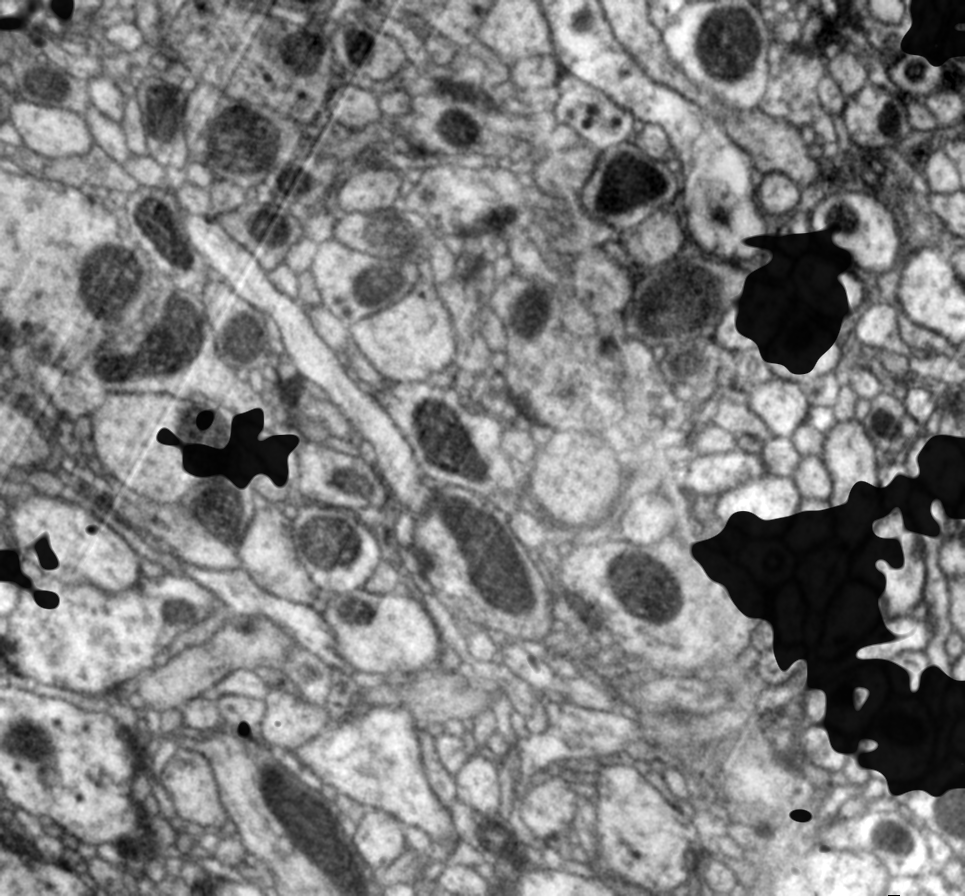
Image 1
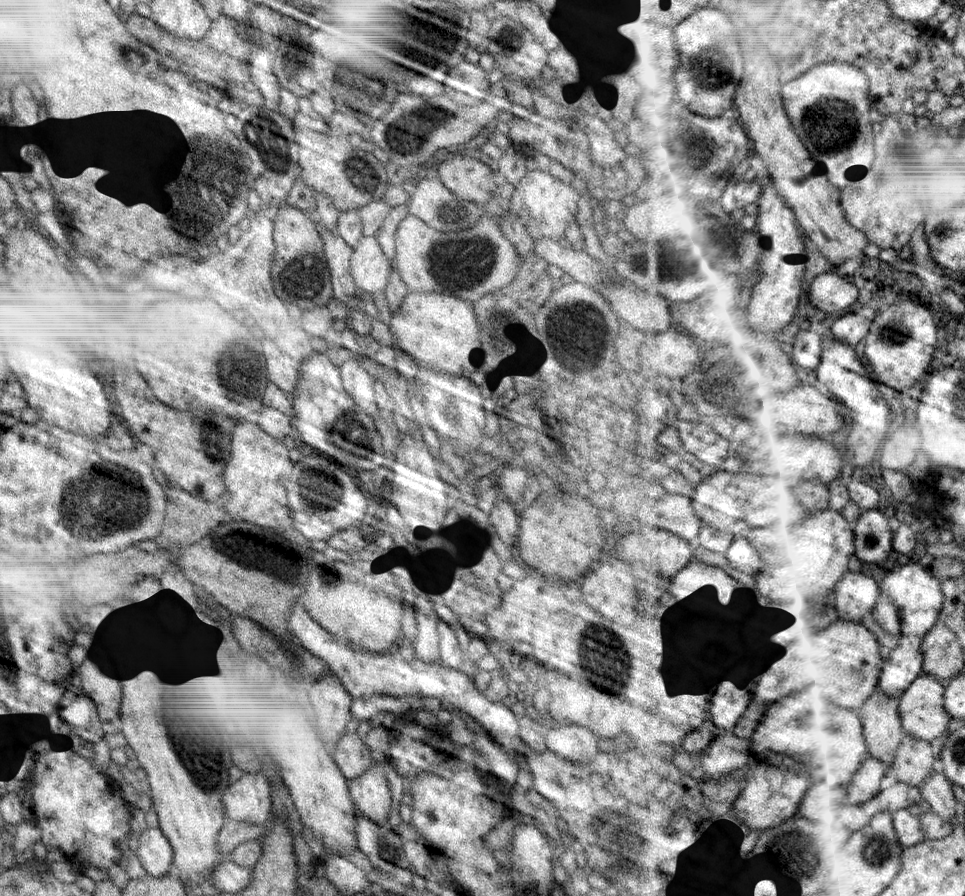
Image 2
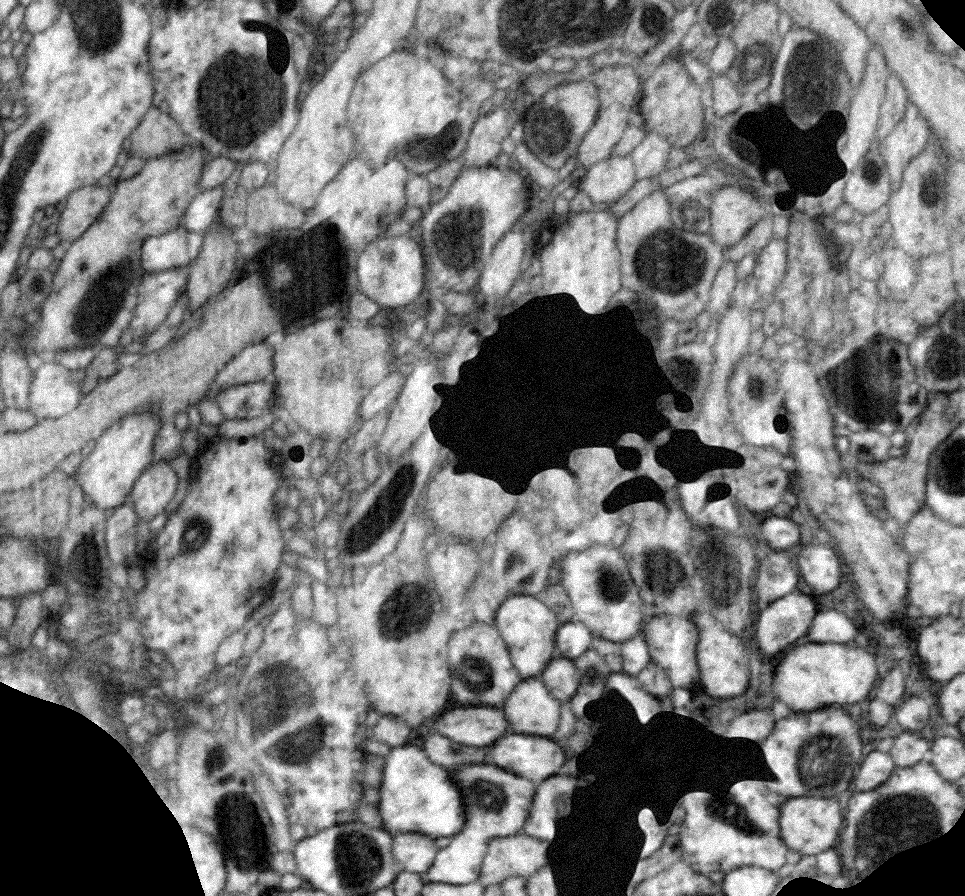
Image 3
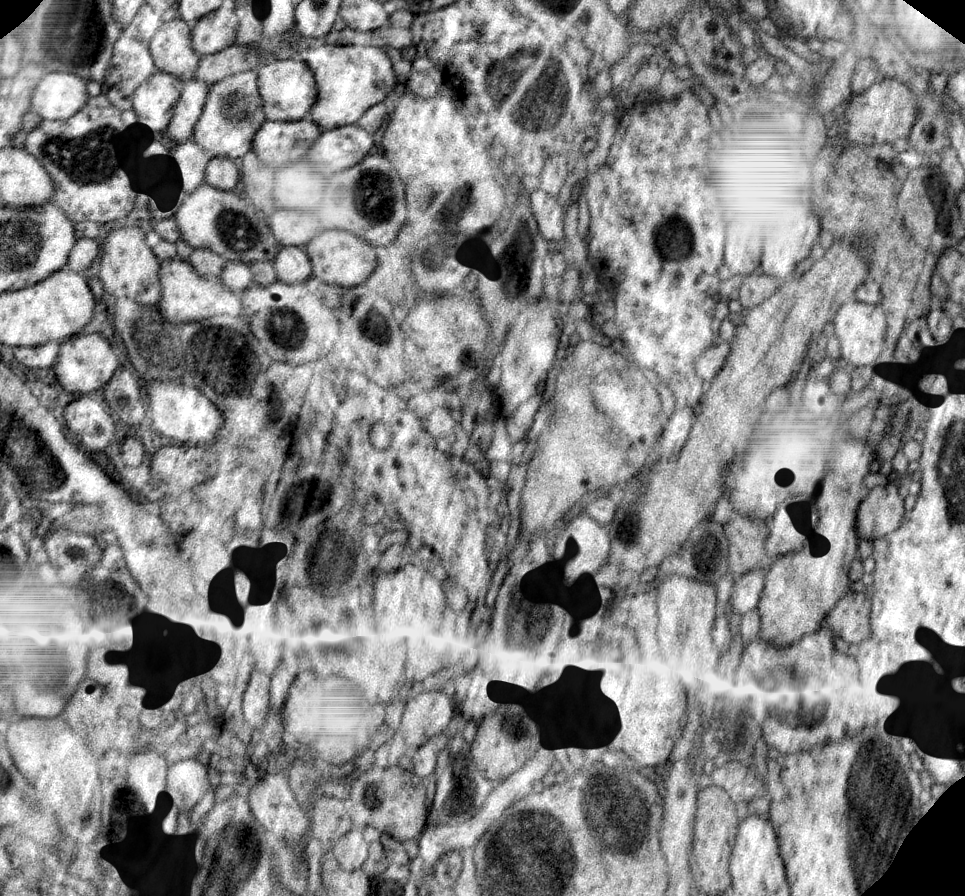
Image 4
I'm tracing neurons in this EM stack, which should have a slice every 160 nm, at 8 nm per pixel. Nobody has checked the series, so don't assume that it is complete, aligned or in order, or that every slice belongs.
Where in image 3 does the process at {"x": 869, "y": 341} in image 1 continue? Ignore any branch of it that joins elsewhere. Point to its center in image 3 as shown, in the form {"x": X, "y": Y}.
{"x": 756, "y": 727}

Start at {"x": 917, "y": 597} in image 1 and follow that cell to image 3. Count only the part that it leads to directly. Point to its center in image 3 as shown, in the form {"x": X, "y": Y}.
{"x": 563, "y": 807}

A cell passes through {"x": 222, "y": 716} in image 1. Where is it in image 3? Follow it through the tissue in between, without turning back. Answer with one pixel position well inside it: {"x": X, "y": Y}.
{"x": 205, "y": 205}

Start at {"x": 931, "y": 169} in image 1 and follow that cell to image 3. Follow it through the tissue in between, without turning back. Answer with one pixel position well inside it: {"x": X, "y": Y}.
{"x": 910, "y": 750}

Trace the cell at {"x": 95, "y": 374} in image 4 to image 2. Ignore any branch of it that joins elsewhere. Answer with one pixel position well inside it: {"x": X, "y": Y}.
{"x": 841, "y": 373}

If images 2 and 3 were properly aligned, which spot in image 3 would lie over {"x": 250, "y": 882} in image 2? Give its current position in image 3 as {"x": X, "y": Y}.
{"x": 2, "y": 442}

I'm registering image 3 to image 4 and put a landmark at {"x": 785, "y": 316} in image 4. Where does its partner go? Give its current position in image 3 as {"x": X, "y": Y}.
{"x": 128, "y": 416}

